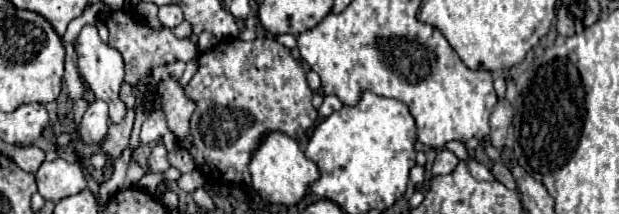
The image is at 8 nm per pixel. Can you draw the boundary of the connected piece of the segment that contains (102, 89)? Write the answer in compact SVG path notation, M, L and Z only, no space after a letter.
M86 24L80 34L74 40L74 48L76 48L76 56L78 56L78 72L86 78L86 82L90 84L90 90L94 92L96 98L108 102L110 108L110 122L112 124L120 124L126 116L126 104L120 100L118 92L120 92L120 84L124 82L124 62L118 50L110 48L108 44L104 44L98 36L98 28L96 24Z

